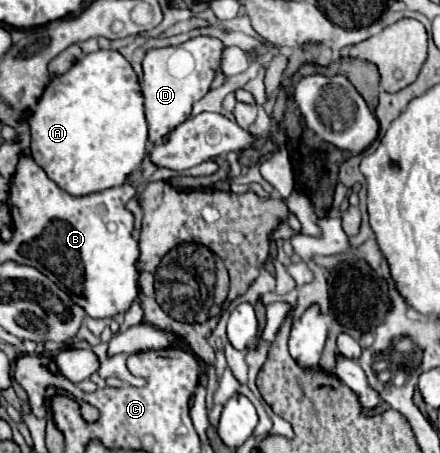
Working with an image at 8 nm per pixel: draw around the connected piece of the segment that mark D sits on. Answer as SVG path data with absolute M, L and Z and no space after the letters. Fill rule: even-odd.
M197 36L181 46L157 48L147 52L143 60L143 96L145 96L145 116L149 124L149 142L157 144L165 140L181 122L191 116L193 102L201 100L209 90L215 74L221 68L223 42L209 36Z

